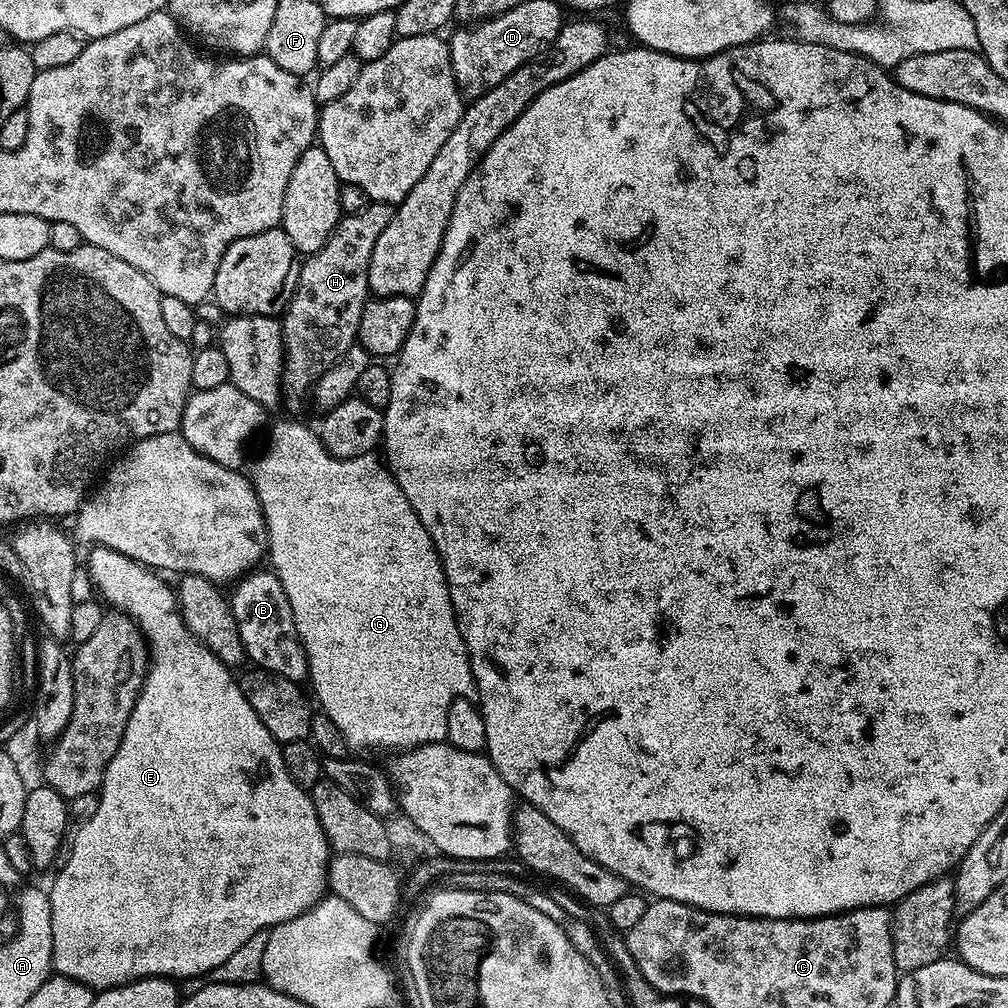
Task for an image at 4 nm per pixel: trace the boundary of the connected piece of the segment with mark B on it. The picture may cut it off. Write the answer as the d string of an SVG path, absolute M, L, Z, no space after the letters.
M253 570L235 581L233 592L230 592L230 603L234 622L238 622L238 638L242 638L245 657L258 668L278 674L282 678L290 678L295 684L303 685L308 678L308 659L304 653L304 643L300 640L298 630L294 626L294 610L290 610L290 598L286 598L286 590L282 590L282 582L278 582L275 572L271 570Z

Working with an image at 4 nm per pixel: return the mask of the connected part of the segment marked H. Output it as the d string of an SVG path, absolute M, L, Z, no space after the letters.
M370 202L358 214L341 215L340 221L334 226L330 238L326 238L318 251L303 257L296 293L292 301L282 313L282 327L284 330L284 383L282 385L286 404L296 408L300 399L307 397L322 374L346 354L357 343L358 322L362 322L362 310L370 299L368 287L368 271L370 270L370 254L374 254L374 242L382 235L382 230L390 226L390 218L394 211L393 205Z

